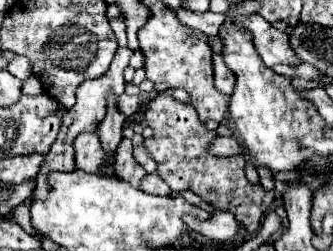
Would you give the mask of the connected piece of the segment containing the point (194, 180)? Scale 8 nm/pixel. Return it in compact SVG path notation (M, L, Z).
M157 94L147 104L145 122L153 128L153 136L145 140L147 150L157 162L157 174L175 190L193 190L205 202L215 208L229 210L235 214L239 226L247 232L257 232L261 226L261 218L271 208L275 200L275 192L267 192L260 183L247 182L243 164L243 156L221 158L209 154L211 142L217 138L215 130L209 130L199 118L191 104L179 102L167 94Z

